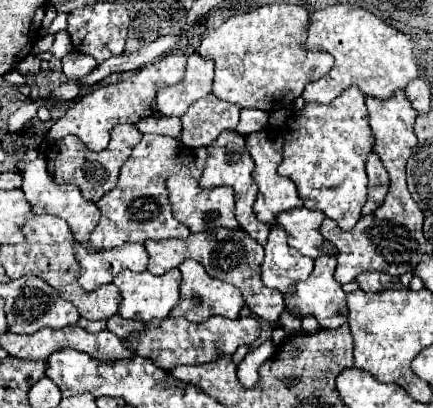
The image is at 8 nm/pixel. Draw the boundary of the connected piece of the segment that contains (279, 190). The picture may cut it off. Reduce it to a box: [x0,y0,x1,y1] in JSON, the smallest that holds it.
[246,126,302,226]

